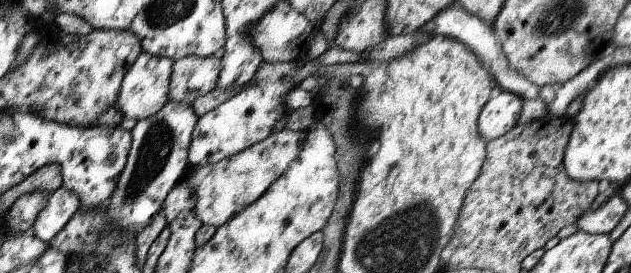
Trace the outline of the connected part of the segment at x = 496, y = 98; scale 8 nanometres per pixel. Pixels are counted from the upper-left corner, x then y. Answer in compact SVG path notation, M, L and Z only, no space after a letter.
M495 86L492 96L478 118L481 137L489 142L513 129L517 125L524 102L517 95Z

